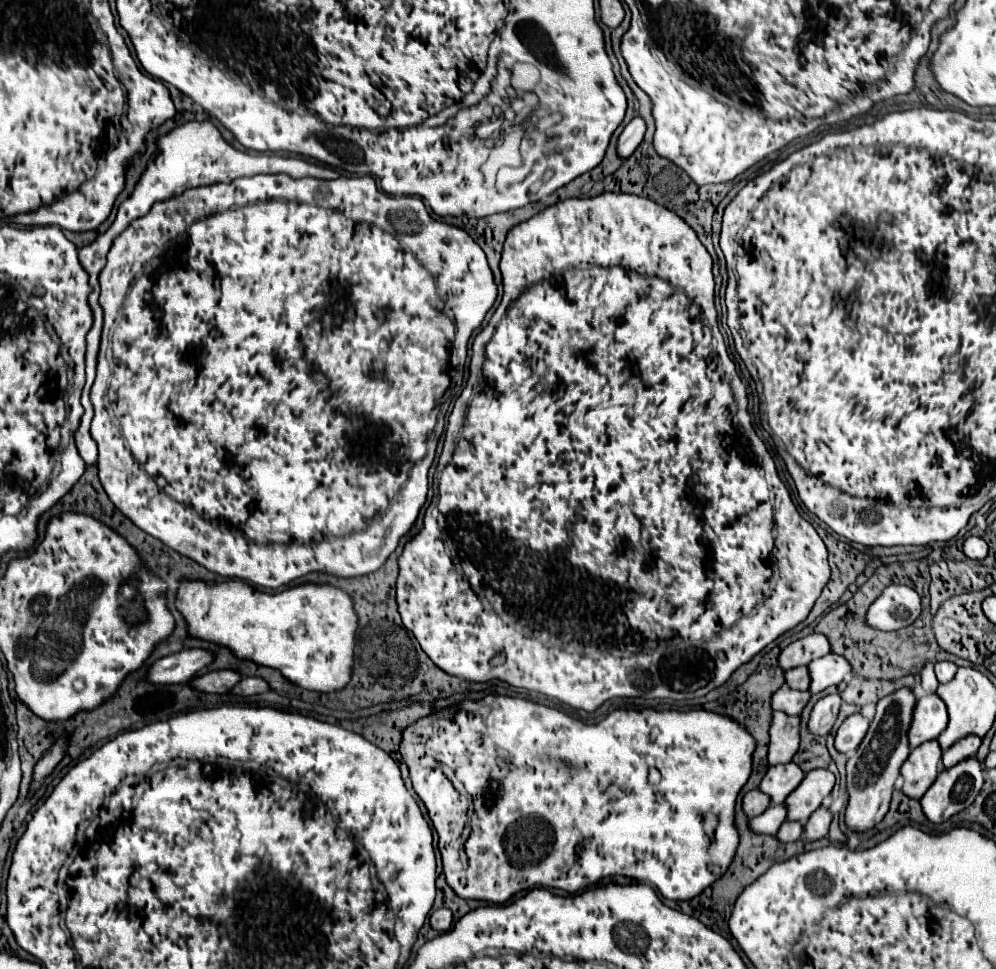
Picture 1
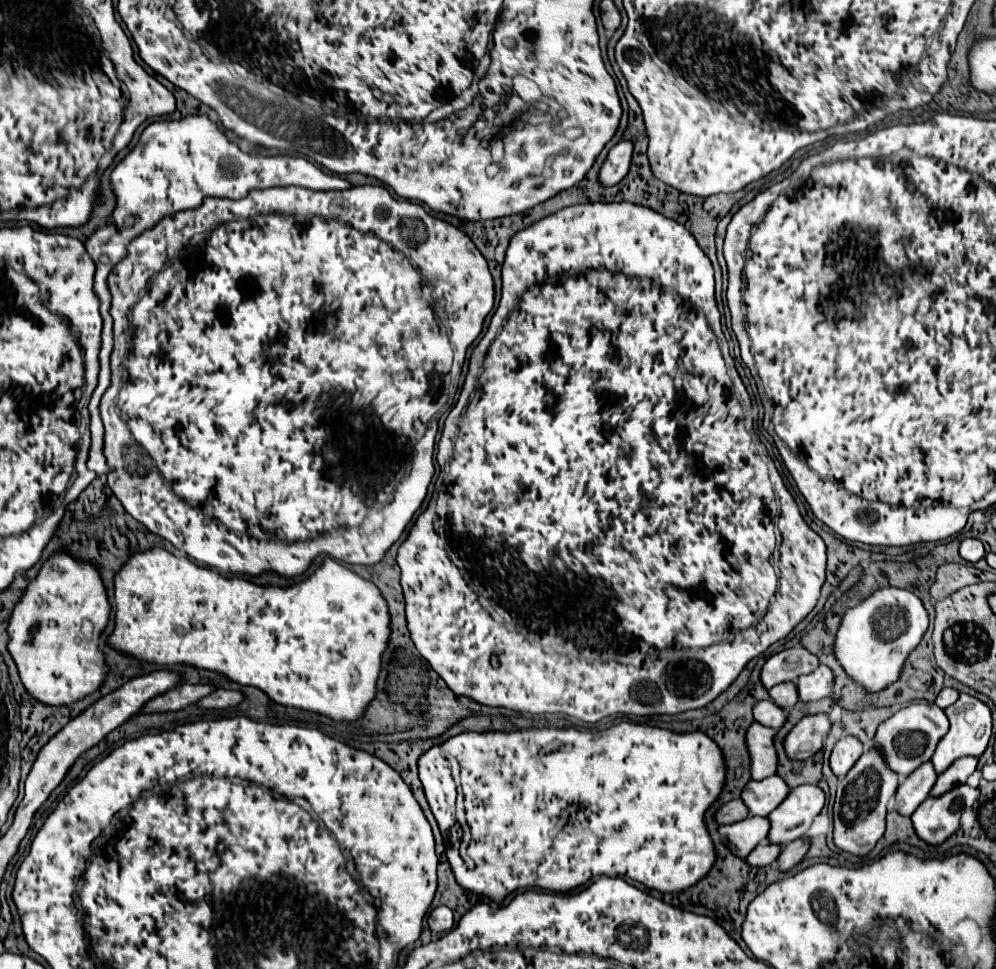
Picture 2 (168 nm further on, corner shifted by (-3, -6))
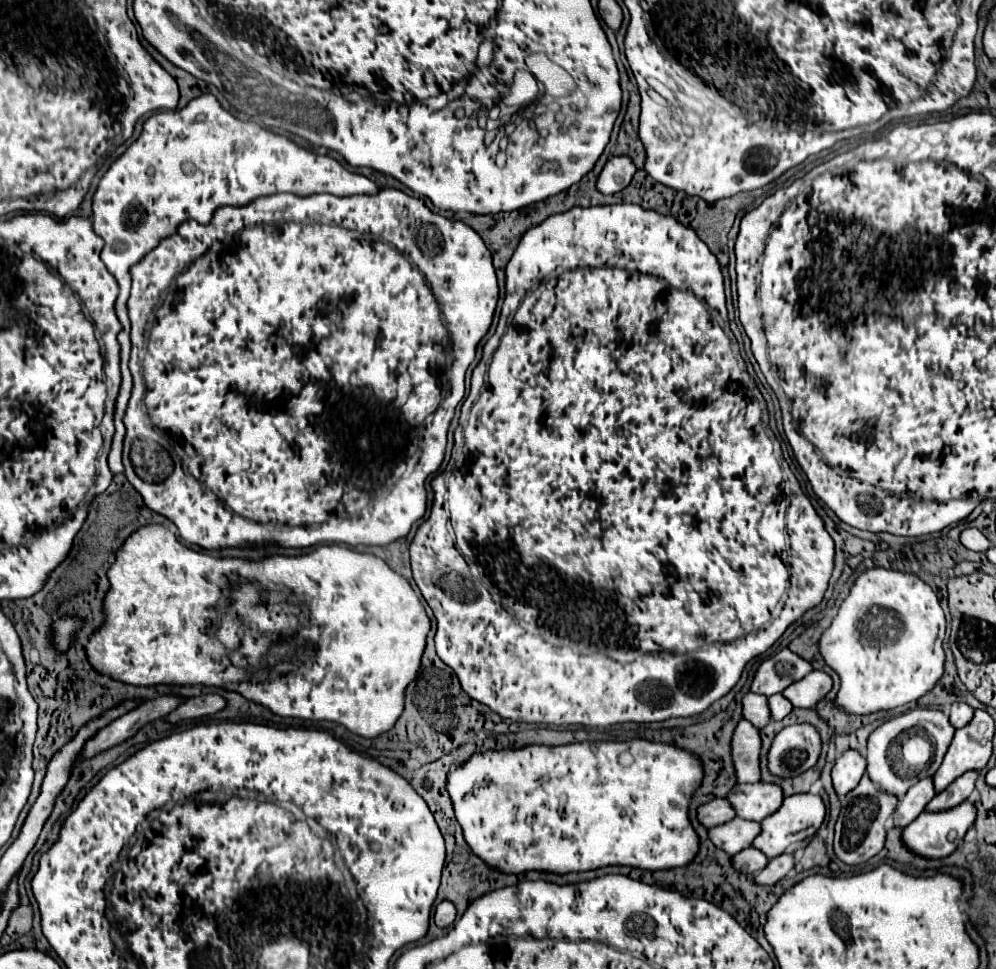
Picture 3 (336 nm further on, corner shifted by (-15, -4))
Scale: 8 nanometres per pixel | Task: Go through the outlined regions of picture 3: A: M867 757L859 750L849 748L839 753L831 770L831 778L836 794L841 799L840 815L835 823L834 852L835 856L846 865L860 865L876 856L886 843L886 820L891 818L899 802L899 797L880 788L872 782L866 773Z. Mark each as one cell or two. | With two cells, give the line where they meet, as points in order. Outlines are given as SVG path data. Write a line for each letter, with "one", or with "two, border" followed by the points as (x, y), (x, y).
A: two, border (865, 772), (859, 779), (859, 782), (841, 799)

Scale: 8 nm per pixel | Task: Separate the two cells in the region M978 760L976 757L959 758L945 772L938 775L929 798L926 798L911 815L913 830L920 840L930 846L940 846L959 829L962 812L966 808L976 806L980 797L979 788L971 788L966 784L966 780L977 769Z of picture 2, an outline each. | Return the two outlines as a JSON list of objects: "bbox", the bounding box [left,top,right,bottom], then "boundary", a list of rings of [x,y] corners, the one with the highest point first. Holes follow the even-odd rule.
[{"bbox":[929,757,978,797],"boundary":[[[964,757],[954,761],[945,772],[938,775],[929,797],[940,797],[952,788],[966,784],[968,777],[976,770],[978,758]]]},{"bbox":[911,784,979,846],"boundary":[[[962,784],[940,797],[926,798],[911,815],[916,836],[930,846],[940,846],[959,829],[962,812],[976,806],[979,788]]]}]

